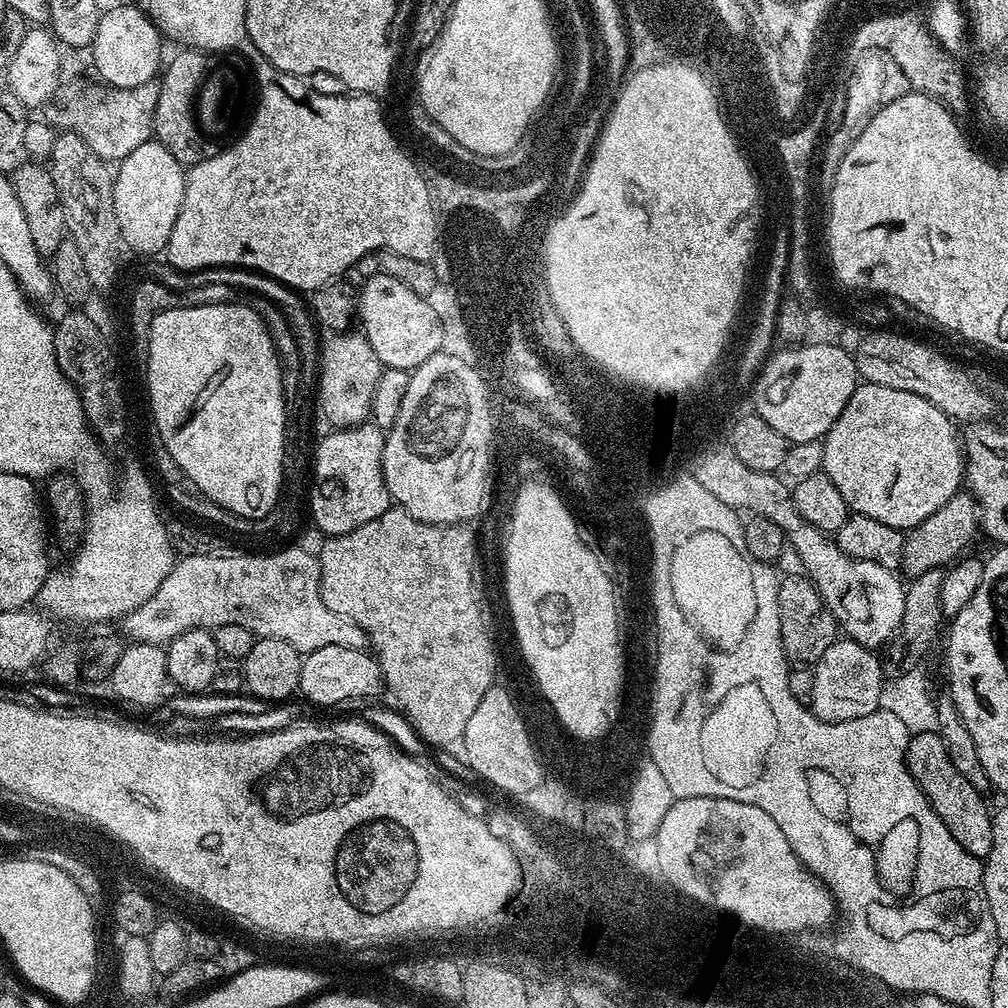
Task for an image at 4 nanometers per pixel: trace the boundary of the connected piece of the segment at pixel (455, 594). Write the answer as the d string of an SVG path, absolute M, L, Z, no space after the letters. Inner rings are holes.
M389 506L386 514L374 518L374 522L366 522L366 526L358 526L341 536L327 537L323 542L325 544L318 551L322 602L326 602L326 606L330 606L330 610L334 610L339 616L352 620L368 636L371 651L380 666L383 687L392 691L393 698L400 703L399 711L407 717L425 745L452 746L448 744L455 740L456 743L463 741L466 722L470 722L474 710L478 710L478 702L482 702L484 695L497 683L496 644L492 641L491 632L492 608L488 605L488 596L484 593L484 576L480 573L480 552L476 549L477 529L471 523L427 524L399 506Z

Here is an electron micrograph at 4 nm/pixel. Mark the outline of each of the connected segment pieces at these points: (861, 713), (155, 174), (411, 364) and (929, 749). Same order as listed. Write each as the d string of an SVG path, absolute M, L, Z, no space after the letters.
M838 638L828 647L826 654L816 661L814 665L814 690L810 707L812 713L819 718L831 724L846 722L847 720L857 720L866 718L866 714L874 714L878 711L879 694L882 692L883 684L886 679L885 669L882 667L882 660L876 657L877 653L868 647L864 647L859 642L849 638Z
M150 139L138 146L138 150L131 152L126 159L119 161L117 168L114 172L113 200L121 238L133 253L163 253L167 249L170 230L174 230L174 222L182 206L185 165L176 161L174 154L170 154L166 146Z
M383 274L369 276L363 281L358 292L358 320L364 323L362 334L374 346L374 354L378 354L384 368L417 368L426 358L430 358L442 349L442 322L438 322L438 314L434 314L431 303L425 297L414 294L398 278L390 278Z
M936 730L911 733L904 761L914 782L918 782L922 794L928 799L928 805L938 818L942 818L942 826L954 834L954 842L970 854L981 858L988 856L992 841L992 812L984 805L982 792L975 789L954 766L946 750L946 742L939 733Z

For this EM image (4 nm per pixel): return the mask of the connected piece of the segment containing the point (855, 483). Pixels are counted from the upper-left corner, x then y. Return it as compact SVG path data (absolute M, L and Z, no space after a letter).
M857 383L846 410L824 435L823 475L838 486L849 513L907 530L946 506L965 483L962 436L951 416L910 390Z

